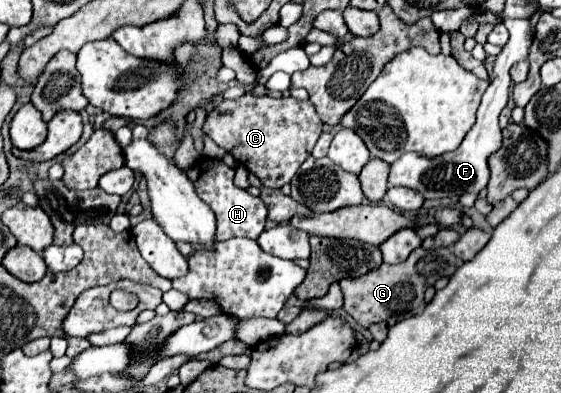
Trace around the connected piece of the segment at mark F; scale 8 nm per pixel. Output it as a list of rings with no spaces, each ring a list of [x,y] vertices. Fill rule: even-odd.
[[[504,19],[504,25],[510,33],[508,43],[502,47],[502,51],[496,55],[494,67],[492,67],[492,81],[482,97],[476,125],[468,131],[464,141],[456,151],[438,155],[438,157],[424,157],[418,153],[404,153],[398,161],[390,165],[390,185],[402,185],[408,189],[416,189],[426,199],[442,199],[442,197],[454,197],[464,193],[480,193],[488,183],[488,155],[494,153],[502,145],[502,131],[498,127],[498,115],[508,103],[508,87],[510,87],[510,67],[518,61],[528,59],[528,49],[532,47],[532,25],[528,19]]]

